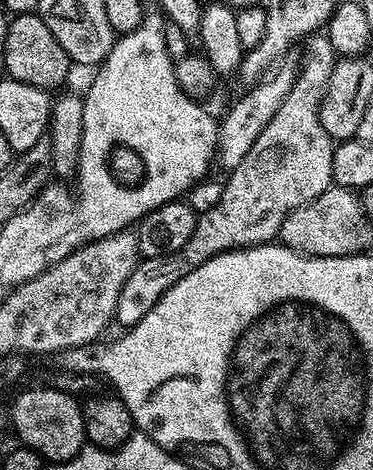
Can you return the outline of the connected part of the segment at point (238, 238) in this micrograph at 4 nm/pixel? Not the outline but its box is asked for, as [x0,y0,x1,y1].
[114,32,337,328]

